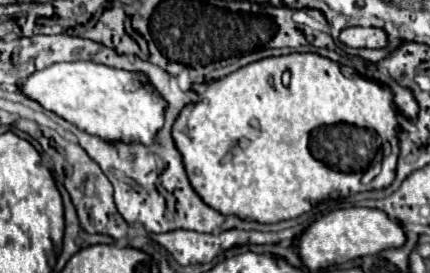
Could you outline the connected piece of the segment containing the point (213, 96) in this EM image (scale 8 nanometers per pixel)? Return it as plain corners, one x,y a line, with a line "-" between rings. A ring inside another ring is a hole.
289,54
289,56
277,56
277,58
265,58
265,60
259,60
259,62
253,62
253,64
247,64
243,68
239,68
237,72
229,74
227,78
221,78
221,80
215,80
209,84
207,92
201,96
199,102
195,104
189,104
183,108
183,112
179,114
179,118
175,120
173,124
173,140
179,148
179,152
183,154
183,164
185,164
185,170
187,170
187,176
189,176
189,182
191,186
197,190
197,194
203,198
205,204
209,204
211,208
215,208
217,212
221,214
235,214
243,220
257,220
257,222
263,222
263,224
271,224
271,222
279,222
279,220
289,220
289,218
299,218
301,214
309,212
315,204
323,202
325,198
329,198
333,192
339,192
341,190
341,182
343,182
343,196
349,196
349,194
355,194
355,192
367,192
367,190
383,190
387,188
393,180
395,180
395,164
397,164
397,156
399,156
399,122
397,122
397,106
393,102
393,92
387,84
381,84
381,82
375,82
375,80
369,80
365,76
359,76
353,68
343,68
341,64
329,60
329,58
323,58
319,54
-
289,70
291,72
291,80
289,80
289,86
283,86
281,82
281,74
-
333,124
353,124
353,126
361,126
361,128
371,128
375,130
385,144
389,144
389,158
383,160
383,168
381,172
369,182
369,186
363,186
359,180
361,180
361,174
359,172
339,172
327,164
323,164
321,160
313,158
311,150
309,150
309,136
315,128
319,126
333,126

